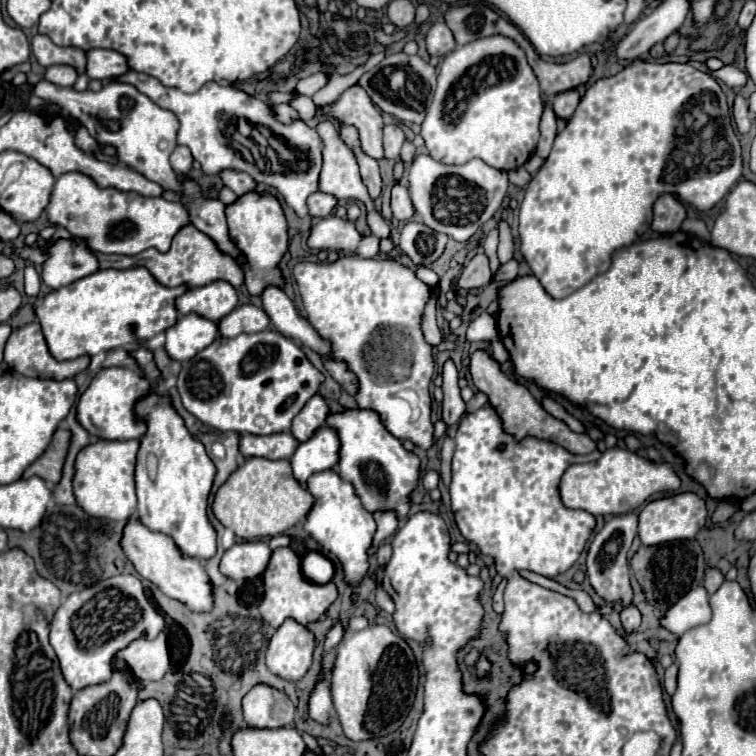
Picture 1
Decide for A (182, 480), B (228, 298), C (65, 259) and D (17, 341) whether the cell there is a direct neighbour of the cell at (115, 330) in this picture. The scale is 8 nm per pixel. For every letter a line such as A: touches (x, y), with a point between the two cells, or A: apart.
A: touches (139, 343)
B: touches (176, 299)
C: touches (76, 279)
D: touches (49, 350)

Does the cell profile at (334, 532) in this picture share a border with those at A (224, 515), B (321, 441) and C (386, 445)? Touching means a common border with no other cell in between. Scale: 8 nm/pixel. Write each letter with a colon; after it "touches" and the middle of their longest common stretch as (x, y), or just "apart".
A: touches (313, 501)
B: touches (318, 472)
C: touches (354, 491)

